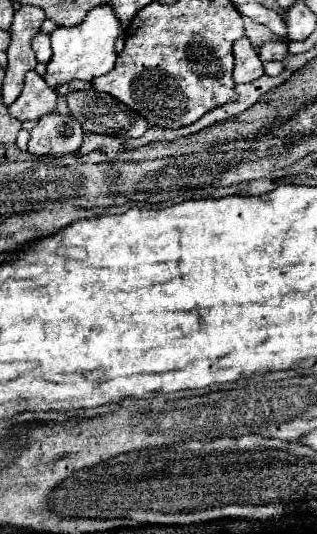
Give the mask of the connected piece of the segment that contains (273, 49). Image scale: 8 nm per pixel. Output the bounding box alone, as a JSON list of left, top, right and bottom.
[259,40,287,62]

